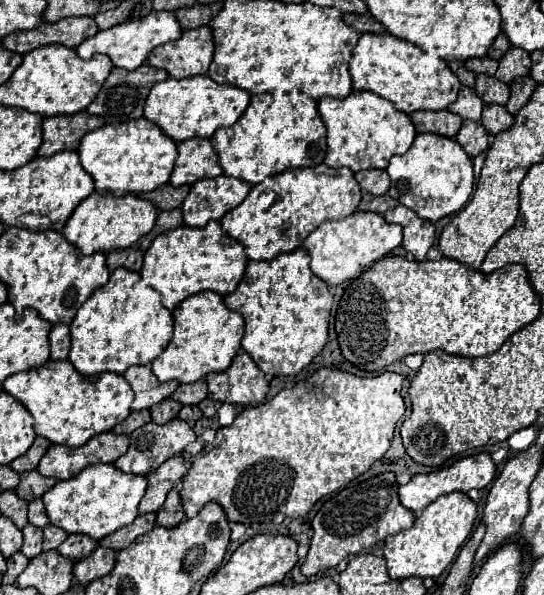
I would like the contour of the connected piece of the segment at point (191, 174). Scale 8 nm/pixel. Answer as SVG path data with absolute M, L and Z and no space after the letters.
M187 140L177 144L177 160L173 174L169 178L169 184L173 186L183 186L183 184L193 184L203 178L217 178L221 172L221 166L217 162L215 150L209 140Z

